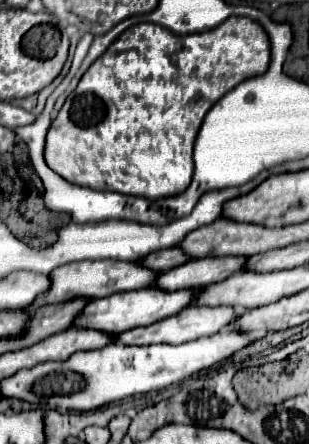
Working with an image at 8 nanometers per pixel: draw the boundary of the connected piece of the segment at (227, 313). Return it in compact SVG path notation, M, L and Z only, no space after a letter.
M217 306L217 308L183 308L183 312L177 312L175 316L169 316L165 320L159 320L155 324L143 326L143 328L131 328L121 334L113 336L113 344L127 344L127 346L151 346L151 344L183 344L191 342L195 338L211 336L219 332L221 328L227 328L235 322L237 314L233 308Z

